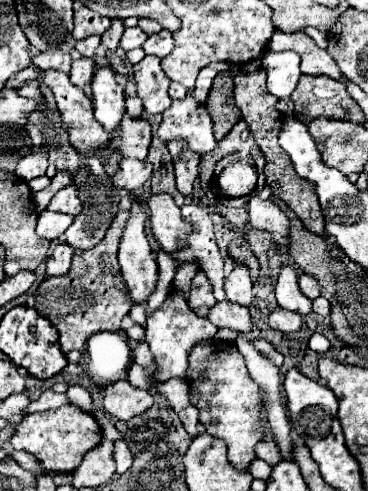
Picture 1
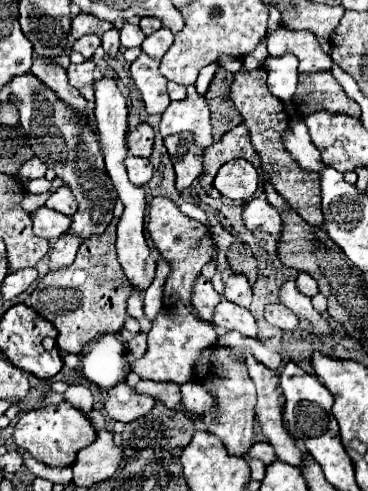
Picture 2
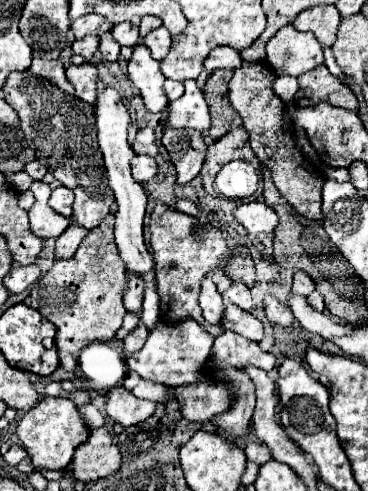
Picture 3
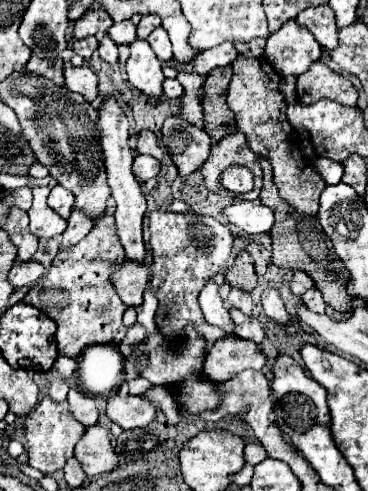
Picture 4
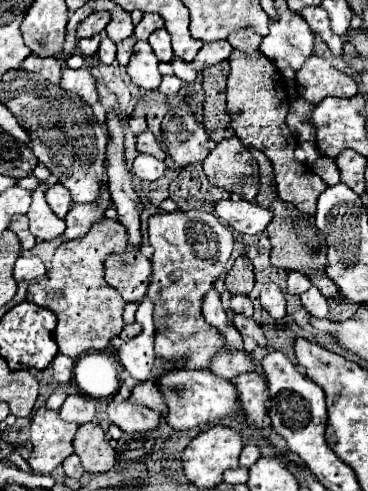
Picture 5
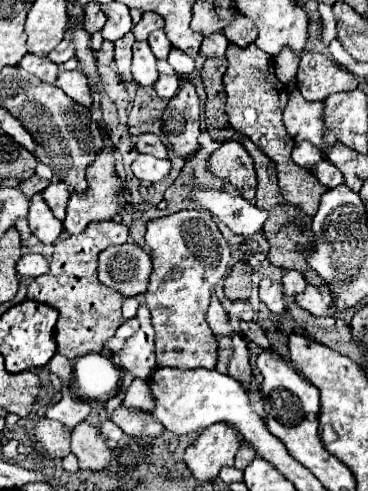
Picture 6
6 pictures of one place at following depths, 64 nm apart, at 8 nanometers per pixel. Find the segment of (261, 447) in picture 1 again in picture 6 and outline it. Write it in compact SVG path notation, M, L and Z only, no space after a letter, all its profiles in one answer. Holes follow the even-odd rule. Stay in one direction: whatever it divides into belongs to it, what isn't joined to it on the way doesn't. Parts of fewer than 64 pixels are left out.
M242 446L240 448L240 452L236 454L236 468L240 468L240 470L244 470L252 460L256 458L256 452L252 450L252 446Z

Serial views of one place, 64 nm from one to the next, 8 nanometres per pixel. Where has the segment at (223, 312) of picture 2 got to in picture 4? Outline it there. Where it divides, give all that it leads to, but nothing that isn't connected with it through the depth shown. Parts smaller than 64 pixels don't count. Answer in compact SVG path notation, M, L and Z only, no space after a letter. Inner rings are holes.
M230 308L230 318L234 322L234 334L236 336L246 338L246 340L254 340L256 344L260 344L264 340L264 330L254 316L246 316L244 312Z

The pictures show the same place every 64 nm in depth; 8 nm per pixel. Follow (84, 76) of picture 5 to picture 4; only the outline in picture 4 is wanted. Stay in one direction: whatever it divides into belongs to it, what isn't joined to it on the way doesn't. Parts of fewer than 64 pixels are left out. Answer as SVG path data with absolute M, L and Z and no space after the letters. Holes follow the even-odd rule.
M66 66L64 70L66 76L66 88L72 92L82 94L88 102L94 102L94 98L98 96L98 76L94 74L92 68L88 66Z

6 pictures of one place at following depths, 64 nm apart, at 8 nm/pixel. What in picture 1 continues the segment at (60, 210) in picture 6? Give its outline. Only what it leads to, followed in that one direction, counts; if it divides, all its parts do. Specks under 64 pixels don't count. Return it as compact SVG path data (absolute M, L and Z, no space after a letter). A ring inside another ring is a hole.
M70 184L68 188L62 188L60 192L56 192L48 204L48 210L52 212L64 212L64 214L80 214L82 212L82 202L78 198L76 186Z

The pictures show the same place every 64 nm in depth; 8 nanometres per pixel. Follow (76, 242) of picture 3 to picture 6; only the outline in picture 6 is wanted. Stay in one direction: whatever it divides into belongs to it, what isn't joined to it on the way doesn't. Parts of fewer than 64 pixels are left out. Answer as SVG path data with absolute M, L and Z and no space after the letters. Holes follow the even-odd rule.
M104 140L104 152L100 152L100 156L96 156L92 168L88 168L88 192L84 196L80 194L72 194L70 202L68 202L68 210L66 210L66 218L64 218L64 230L68 234L80 234L86 230L86 226L90 222L98 222L98 220L110 220L114 214L122 212L124 208L124 192L126 188L120 188L120 184L124 182L124 178L120 178L116 174L116 160L114 160L114 152L110 148L110 142Z

